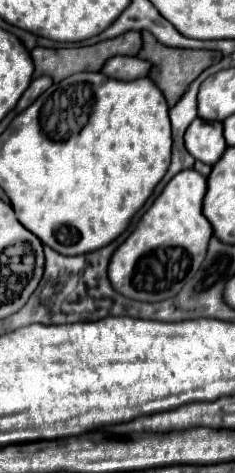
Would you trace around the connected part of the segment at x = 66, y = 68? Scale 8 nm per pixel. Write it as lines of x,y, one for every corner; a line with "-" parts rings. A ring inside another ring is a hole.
122,33
120,37
114,37
114,39
108,39
108,41
102,41
102,43
96,43
96,45
90,45
90,47
74,47
74,49
44,49
44,47
34,47
30,51
32,55
32,61
34,61
34,77
40,77
40,75
48,75
54,79
54,83
78,73
78,71
100,71
104,61
114,57
114,55
136,55
142,47
142,39
140,39
140,33

